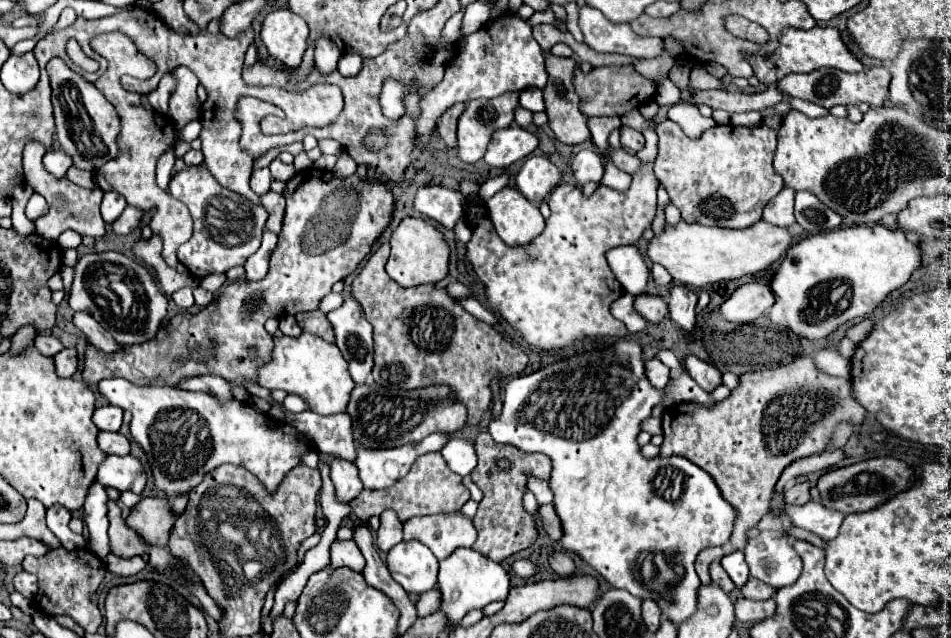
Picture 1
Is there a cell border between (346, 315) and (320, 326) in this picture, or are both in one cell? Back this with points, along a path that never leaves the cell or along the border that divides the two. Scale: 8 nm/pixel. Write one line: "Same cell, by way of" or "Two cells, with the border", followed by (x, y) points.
Two cells, with the border (327, 315), (328, 321), (330, 321), (330, 323), (333, 325), (335, 331), (335, 342)

